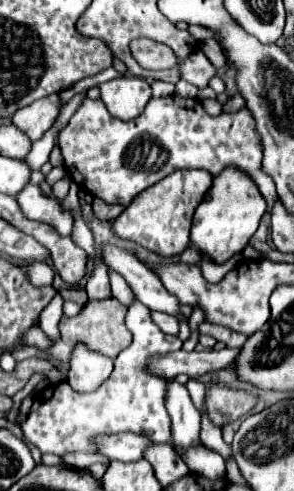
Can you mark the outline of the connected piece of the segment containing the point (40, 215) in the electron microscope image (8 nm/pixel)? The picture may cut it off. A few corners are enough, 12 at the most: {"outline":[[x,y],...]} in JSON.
{"outline":[[37,185],[17,197],[23,213],[55,227],[59,235],[73,229],[73,213]]}

